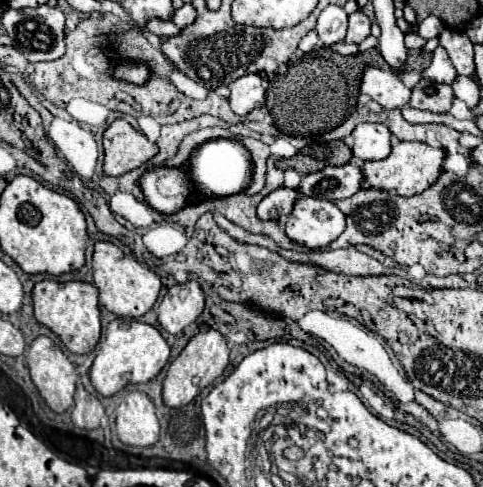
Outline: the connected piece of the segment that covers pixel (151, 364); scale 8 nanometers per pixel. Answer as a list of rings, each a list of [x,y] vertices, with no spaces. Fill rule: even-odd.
[[[115,319],[107,325],[105,343],[99,347],[97,357],[91,365],[91,383],[105,397],[115,395],[127,383],[147,383],[155,379],[159,371],[167,365],[169,351],[171,347],[153,325],[135,319]]]

